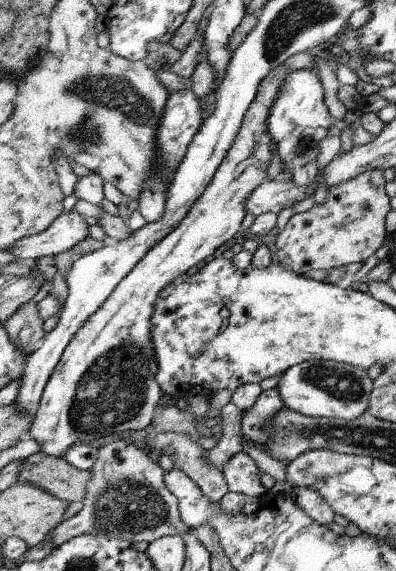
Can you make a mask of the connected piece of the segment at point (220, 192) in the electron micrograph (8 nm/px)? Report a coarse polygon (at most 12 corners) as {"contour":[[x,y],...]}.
{"contour":[[260,81],[176,228],[62,351],[28,438],[63,457],[151,423],[156,295],[241,231],[267,177]]}

